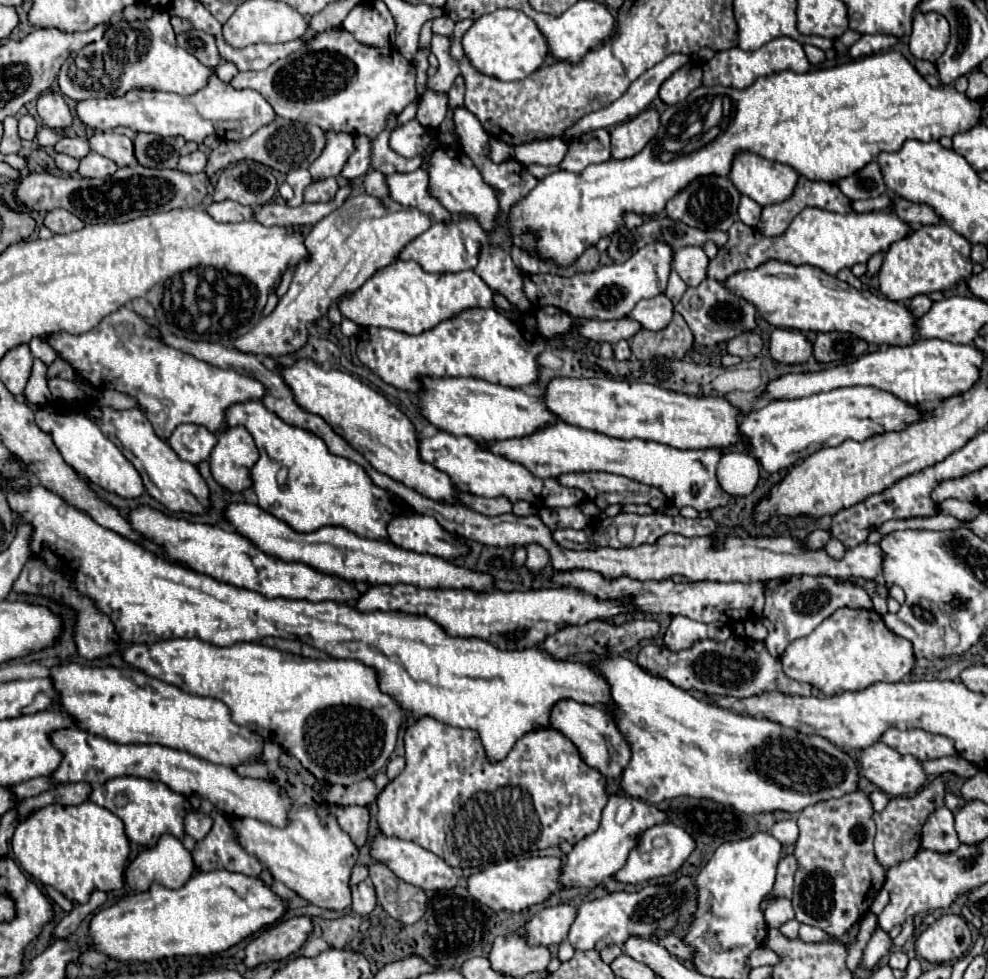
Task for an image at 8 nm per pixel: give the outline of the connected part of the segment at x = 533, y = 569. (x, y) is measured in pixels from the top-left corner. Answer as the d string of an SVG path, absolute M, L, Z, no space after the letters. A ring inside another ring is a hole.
M528 544L526 546L526 552L528 552L528 560L526 560L526 568L530 574L540 574L548 562L550 562L550 554L546 552L544 546L540 544Z

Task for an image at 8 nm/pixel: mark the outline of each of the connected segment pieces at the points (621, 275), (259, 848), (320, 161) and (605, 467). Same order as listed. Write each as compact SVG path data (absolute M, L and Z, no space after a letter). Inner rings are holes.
M654 242L640 248L624 264L600 266L592 274L574 274L572 278L562 278L552 274L540 274L540 276L534 274L530 278L524 276L524 290L536 306L544 306L544 304L558 306L564 312L570 312L574 318L616 320L628 316L638 300L654 298L666 292L672 260L674 260L672 246ZM530 280L534 284L534 290L530 290Z
M268 740L264 746L264 754L262 754L264 764L242 764L234 770L240 776L268 778L280 784L294 798L290 824L286 828L274 828L260 820L238 818L234 820L238 840L246 852L258 856L262 864L268 866L274 880L296 890L310 904L328 908L328 910L346 910L352 904L350 872L358 860L358 848L352 844L350 836L340 830L340 826L336 824L332 816L326 820L326 824L316 816L314 808L318 804L324 804L324 798L314 788L304 786L298 776L278 766L280 752L282 752L282 746Z
M326 132L326 148L310 166L312 180L324 180L330 176L338 176L342 166L354 152L354 136L348 132Z
M556 422L532 436L512 438L492 442L492 452L506 456L514 462L524 464L538 478L558 478L570 472L610 472L620 474L630 480L638 480L642 484L650 484L658 488L672 506L678 510L684 506L692 506L698 512L712 510L718 506L726 506L730 494L724 492L716 480L716 466L720 460L720 450L678 450L658 442L646 440L620 440L600 432L584 430L574 424Z

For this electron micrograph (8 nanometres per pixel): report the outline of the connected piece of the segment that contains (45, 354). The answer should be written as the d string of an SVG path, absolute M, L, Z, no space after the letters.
M34 338L30 342L30 350L32 350L32 356L40 358L46 366L50 366L56 360L56 352L48 346L48 342L44 338Z

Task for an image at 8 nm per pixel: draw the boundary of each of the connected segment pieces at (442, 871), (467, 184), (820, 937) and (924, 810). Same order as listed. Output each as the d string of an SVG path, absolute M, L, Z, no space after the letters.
M376 836L374 844L372 844L372 858L386 864L398 878L402 878L408 884L414 884L422 890L450 890L458 884L458 876L442 858L438 858L434 852L430 852L414 842L406 842L400 838L388 838L388 836Z
M438 148L428 164L428 176L430 176L430 194L452 214L458 216L474 216L482 224L482 228L492 230L496 226L498 218L498 200L496 192L482 180L478 168L472 164L472 160L462 152L454 148Z
M806 924L800 926L800 938L804 942L824 942L824 940L826 942L836 942L836 938L832 934L824 932L820 928L814 928L814 926L806 926Z
M944 774L942 778L932 780L926 788L922 788L916 796L906 798L906 796L898 796L892 798L888 802L888 806L882 812L874 814L874 822L876 822L876 840L874 840L874 848L876 848L876 858L884 868L892 868L894 864L900 864L902 860L908 860L910 856L914 856L914 852L918 852L920 848L920 832L924 826L924 816L930 816L936 808L944 806L944 780L952 778L954 774Z

